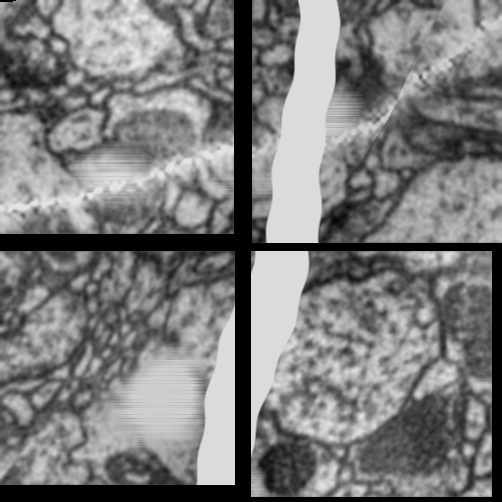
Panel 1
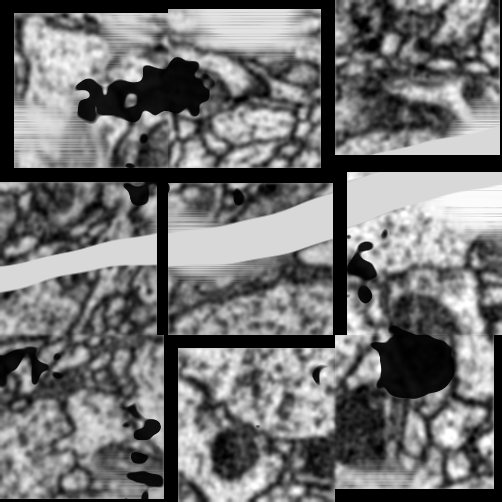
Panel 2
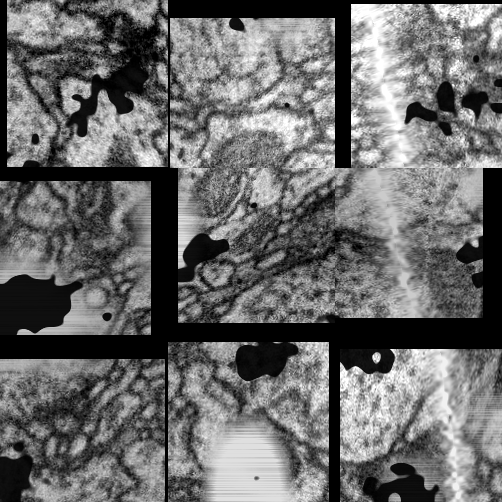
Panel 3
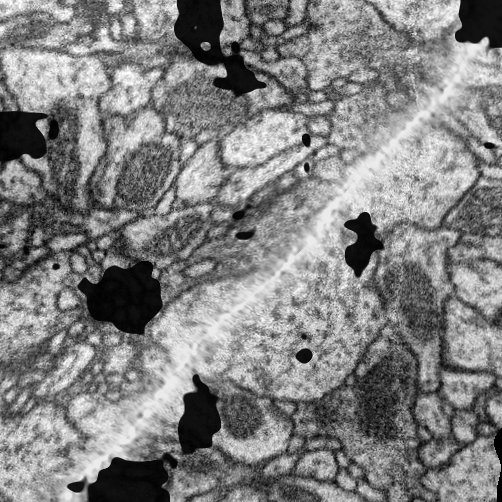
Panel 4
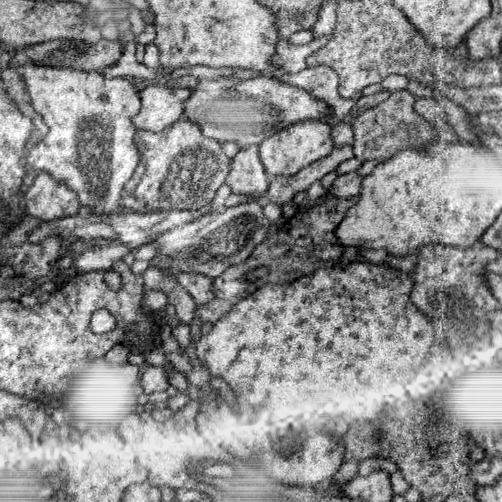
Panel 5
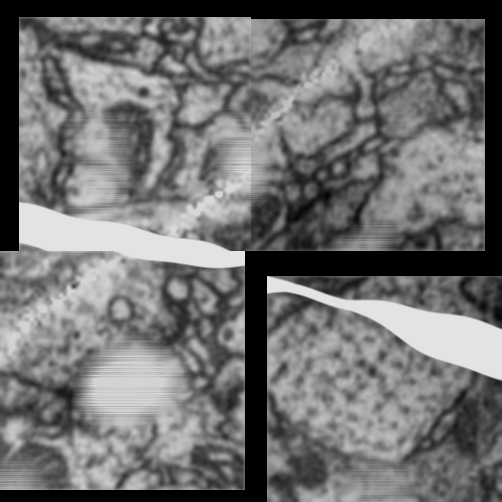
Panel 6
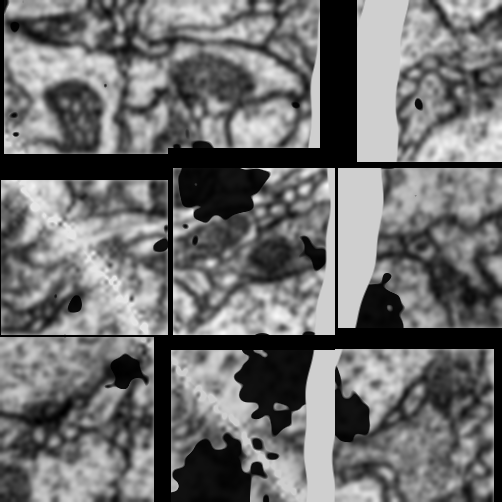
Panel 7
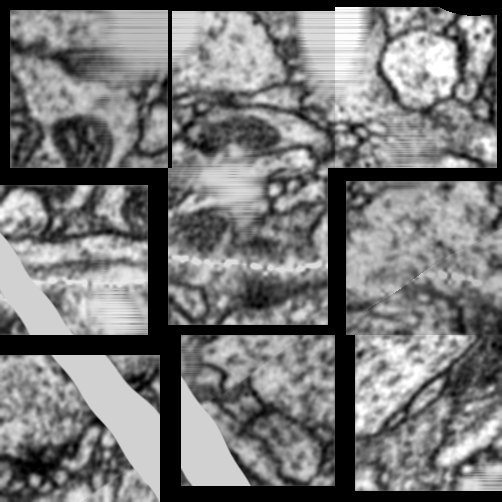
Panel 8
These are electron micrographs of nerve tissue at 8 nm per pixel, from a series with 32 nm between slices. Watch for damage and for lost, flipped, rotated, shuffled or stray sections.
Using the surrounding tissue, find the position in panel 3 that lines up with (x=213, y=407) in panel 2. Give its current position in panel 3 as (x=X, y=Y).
(x=254, y=411)

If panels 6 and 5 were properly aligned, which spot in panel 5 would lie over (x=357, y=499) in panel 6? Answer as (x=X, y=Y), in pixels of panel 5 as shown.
(x=336, y=462)

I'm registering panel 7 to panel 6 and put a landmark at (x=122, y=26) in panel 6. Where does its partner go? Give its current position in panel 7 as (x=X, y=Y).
(x=64, y=7)

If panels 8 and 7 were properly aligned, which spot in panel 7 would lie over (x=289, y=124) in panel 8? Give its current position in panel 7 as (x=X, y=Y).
(x=261, y=66)

